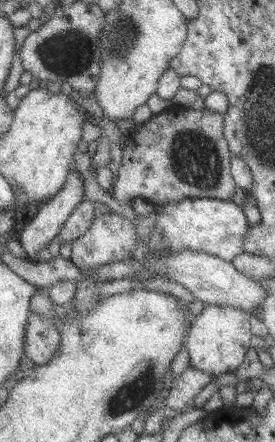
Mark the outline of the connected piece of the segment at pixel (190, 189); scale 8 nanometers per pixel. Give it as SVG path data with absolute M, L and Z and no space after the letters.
M173 106L163 113L152 115L146 122L136 124L127 136L122 164L114 168L116 178L110 194L123 205L130 203L134 197L141 197L159 205L182 201L185 197L230 200L230 195L234 193L237 185L231 174L233 154L223 134L223 121L222 114L212 112L207 108L191 109Z

